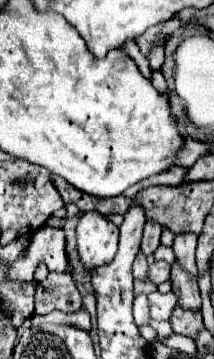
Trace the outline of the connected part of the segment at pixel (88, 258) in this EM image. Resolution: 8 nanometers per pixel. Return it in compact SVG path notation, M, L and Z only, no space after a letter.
M98 211L82 213L76 227L78 253L86 269L110 263L118 247L118 227Z

